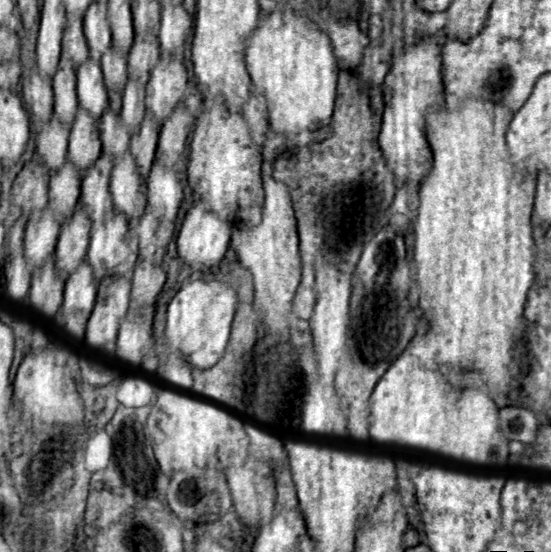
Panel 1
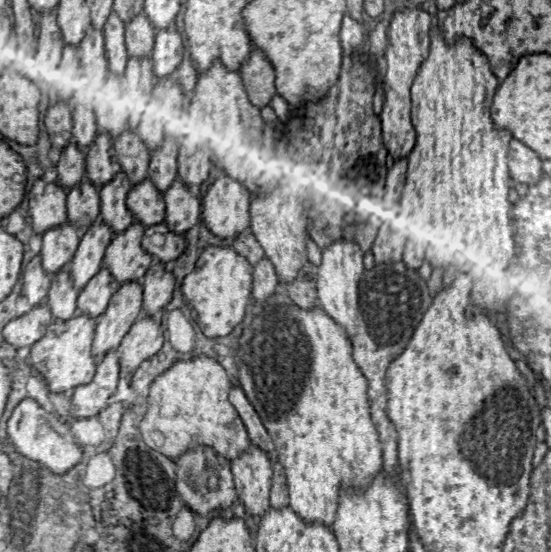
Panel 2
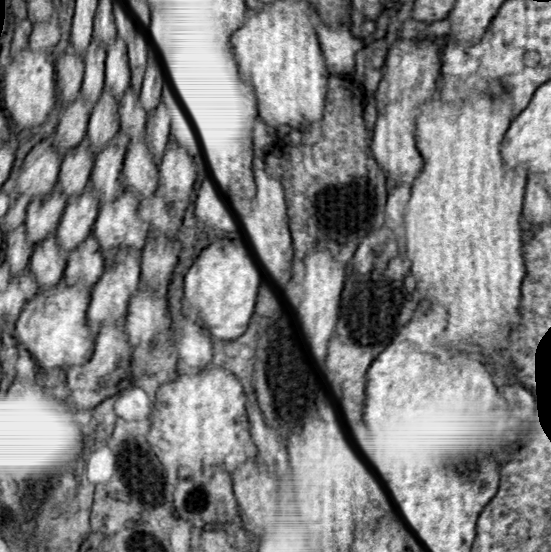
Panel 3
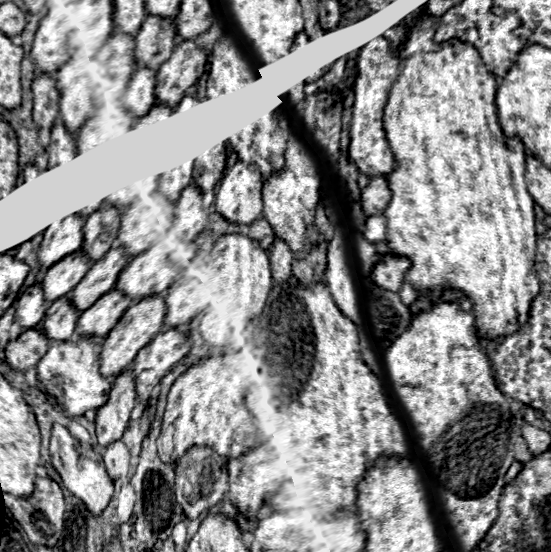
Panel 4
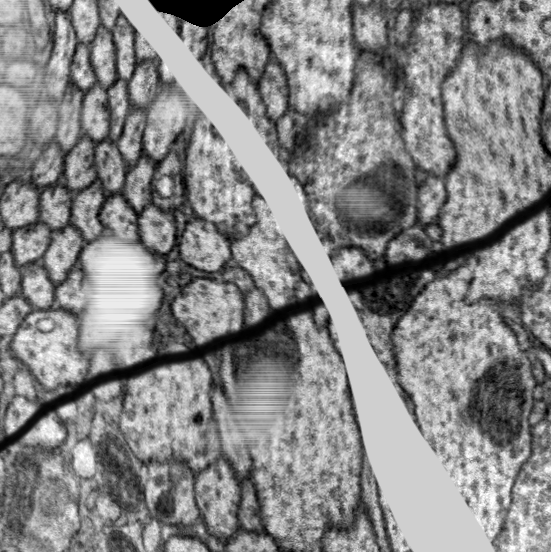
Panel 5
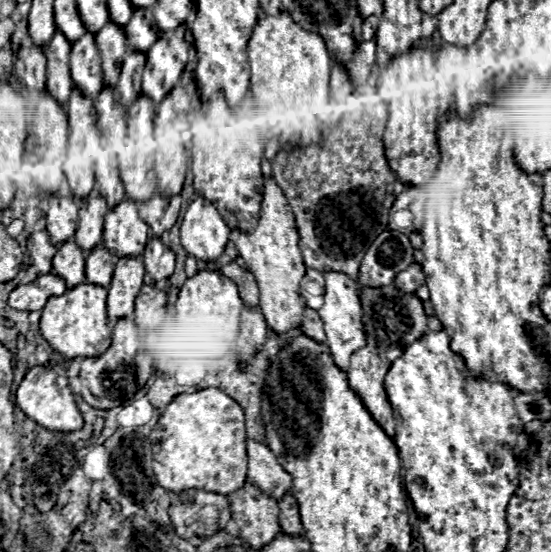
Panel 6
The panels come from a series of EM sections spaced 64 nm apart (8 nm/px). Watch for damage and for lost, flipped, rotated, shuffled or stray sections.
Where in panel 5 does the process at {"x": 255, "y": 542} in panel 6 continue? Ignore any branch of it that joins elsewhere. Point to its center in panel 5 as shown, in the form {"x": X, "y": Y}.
{"x": 217, "y": 494}

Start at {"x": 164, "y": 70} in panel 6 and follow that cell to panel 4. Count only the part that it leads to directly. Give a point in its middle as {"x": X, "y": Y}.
{"x": 184, "y": 71}

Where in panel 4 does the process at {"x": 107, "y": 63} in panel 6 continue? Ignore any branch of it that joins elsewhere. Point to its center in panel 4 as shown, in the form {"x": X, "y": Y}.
{"x": 117, "y": 54}

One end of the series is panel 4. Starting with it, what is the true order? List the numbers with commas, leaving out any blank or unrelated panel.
4, 2, 5, 3, 1, 6

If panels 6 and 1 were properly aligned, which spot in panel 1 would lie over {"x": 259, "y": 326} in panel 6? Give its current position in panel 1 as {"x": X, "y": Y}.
{"x": 248, "y": 338}

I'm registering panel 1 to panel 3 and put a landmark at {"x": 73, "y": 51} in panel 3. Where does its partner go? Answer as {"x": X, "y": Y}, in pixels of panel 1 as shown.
{"x": 38, "y": 81}

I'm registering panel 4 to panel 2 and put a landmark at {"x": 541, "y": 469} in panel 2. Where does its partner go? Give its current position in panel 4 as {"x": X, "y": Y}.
{"x": 513, "y": 481}

